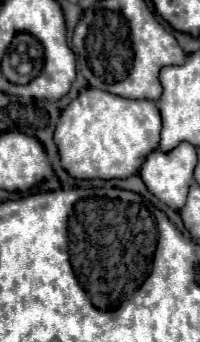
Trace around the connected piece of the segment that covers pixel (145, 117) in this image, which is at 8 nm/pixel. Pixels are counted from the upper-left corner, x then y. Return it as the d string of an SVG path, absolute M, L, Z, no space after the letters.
M86 88L62 110L54 142L62 158L62 168L74 178L128 178L138 174L144 158L158 148L160 126L156 102L122 98L98 88Z

